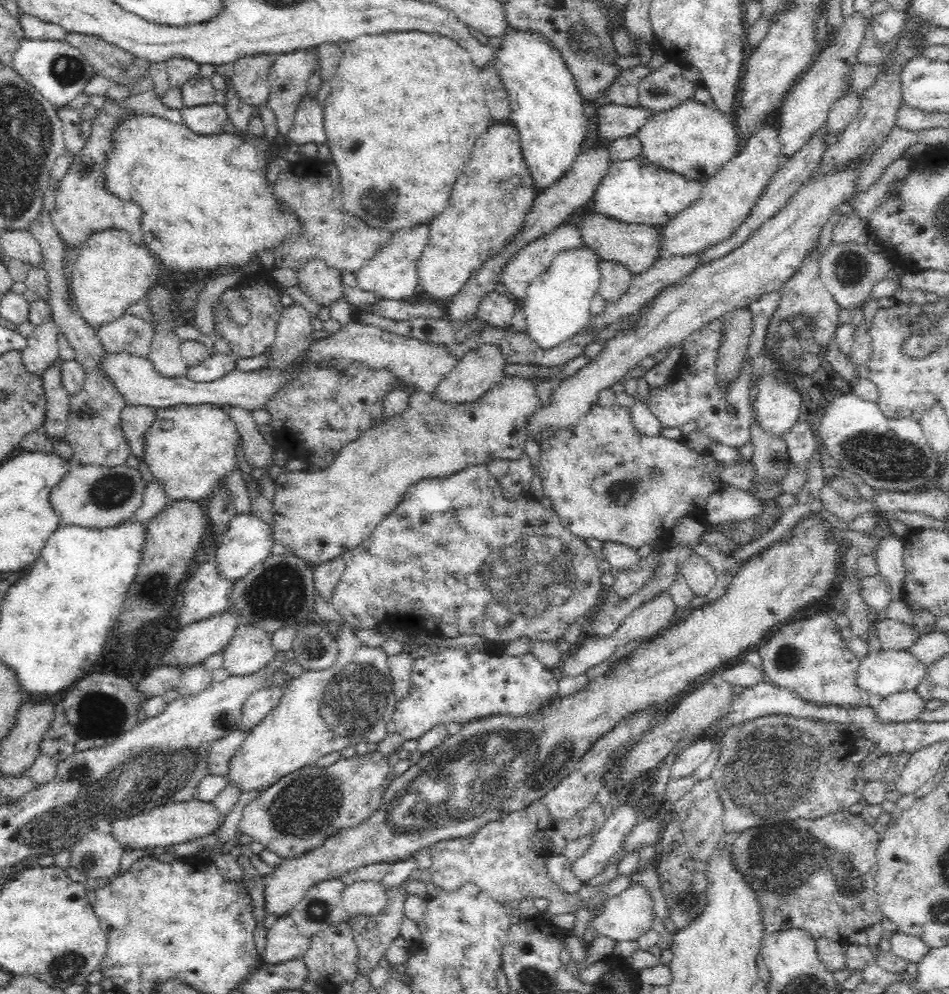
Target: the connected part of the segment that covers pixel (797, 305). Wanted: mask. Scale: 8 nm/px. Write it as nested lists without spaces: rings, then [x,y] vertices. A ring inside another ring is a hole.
[[[823,249],[806,255],[800,268],[784,283],[782,298],[773,312],[764,339],[762,357],[769,356],[784,376],[814,374],[828,352],[828,344],[835,340],[841,308],[835,302],[820,276],[819,256]]]

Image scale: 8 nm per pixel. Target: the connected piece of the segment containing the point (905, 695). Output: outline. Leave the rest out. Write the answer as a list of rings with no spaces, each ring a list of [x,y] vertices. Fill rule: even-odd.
[[[913,690],[890,694],[883,699],[878,698],[873,705],[876,721],[882,726],[917,721],[924,711],[923,700]]]

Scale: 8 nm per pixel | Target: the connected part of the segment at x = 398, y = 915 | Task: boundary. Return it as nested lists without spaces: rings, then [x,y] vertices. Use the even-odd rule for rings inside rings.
[[[418,868],[413,869],[411,875],[403,882],[400,882],[400,884],[385,889],[386,906],[384,906],[384,910],[380,910],[378,914],[370,916],[349,916],[347,922],[350,924],[355,942],[359,949],[359,973],[369,975],[372,970],[374,970],[374,967],[379,965],[382,957],[392,942],[400,936],[401,925],[405,916],[404,902],[406,902],[406,899],[409,896],[406,886],[408,886],[412,880],[421,880],[420,870]]]

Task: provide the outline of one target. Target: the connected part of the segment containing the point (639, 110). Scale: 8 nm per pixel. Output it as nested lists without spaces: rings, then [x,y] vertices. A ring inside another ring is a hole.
[[[603,101],[603,105],[596,109],[596,134],[598,138],[602,140],[608,140],[608,142],[614,142],[622,137],[634,136],[636,131],[646,122],[647,116],[650,113],[657,112],[656,110],[646,110],[642,107],[626,107],[614,104],[609,101]]]

